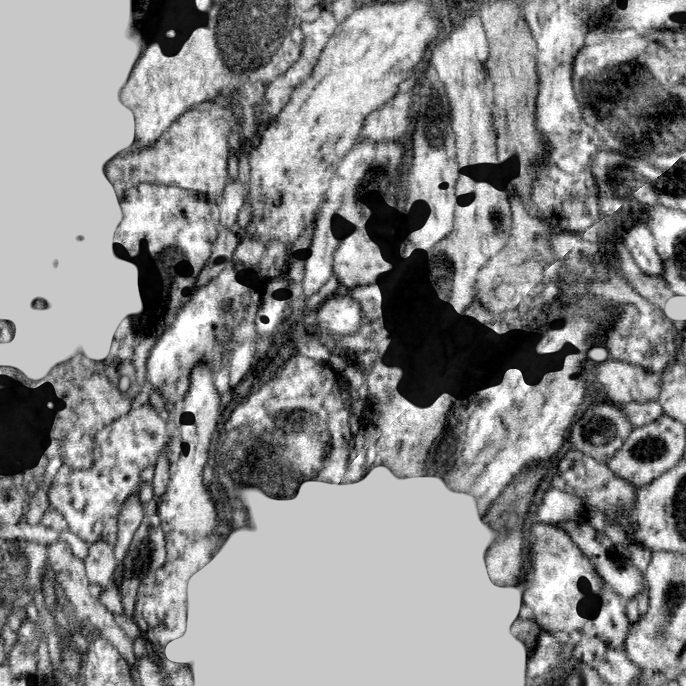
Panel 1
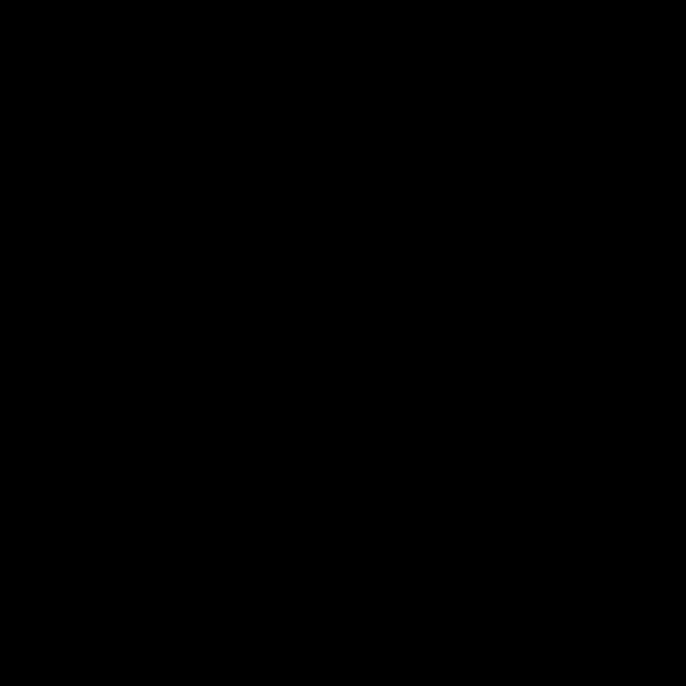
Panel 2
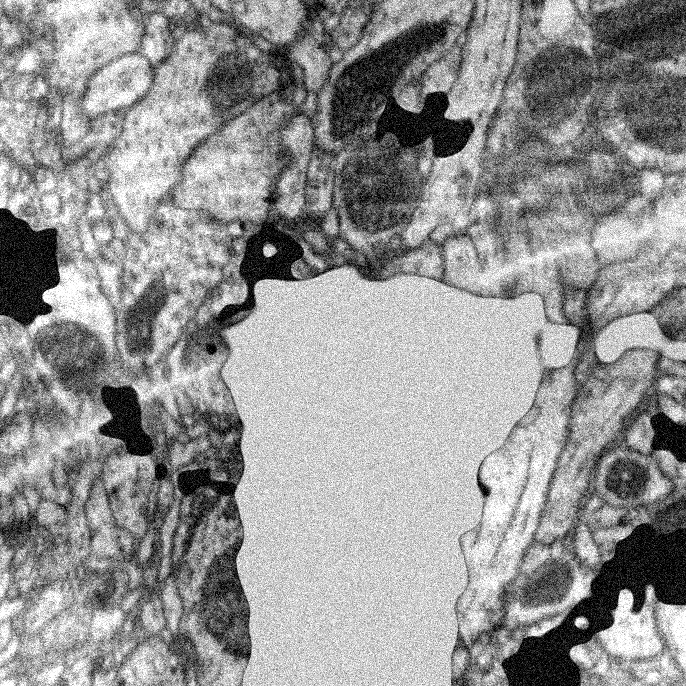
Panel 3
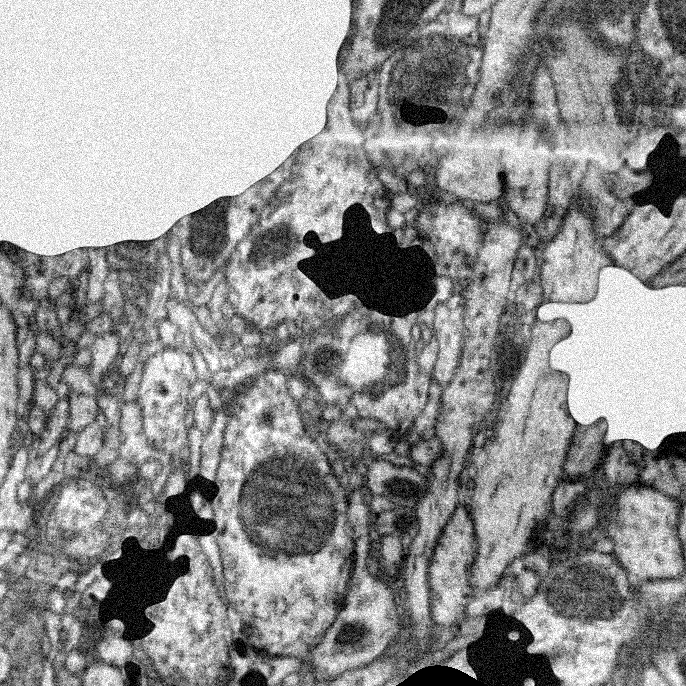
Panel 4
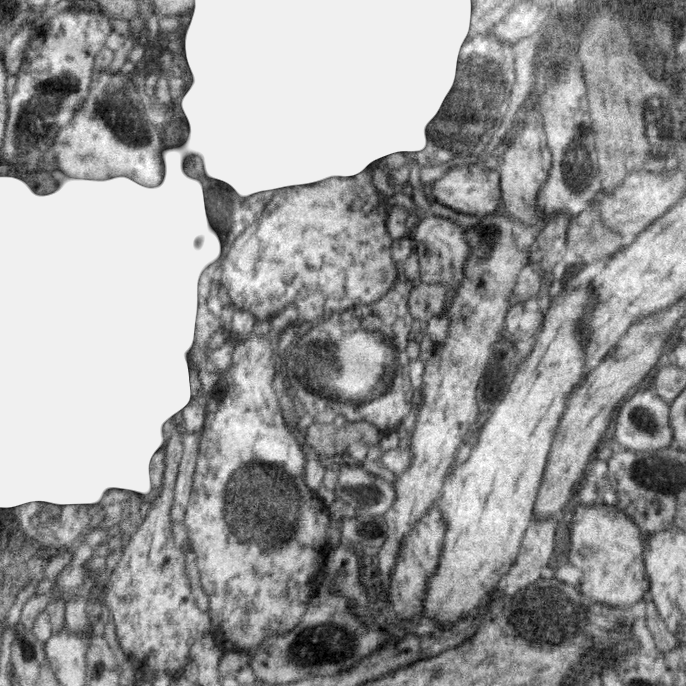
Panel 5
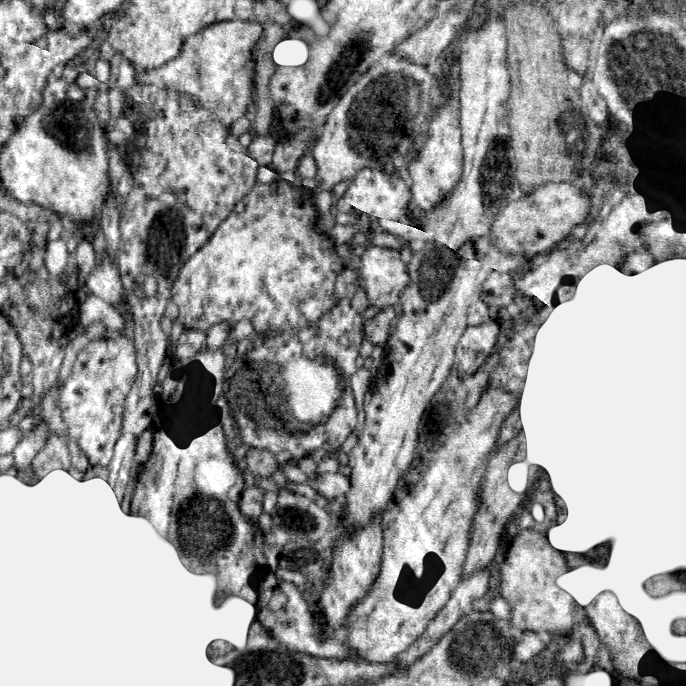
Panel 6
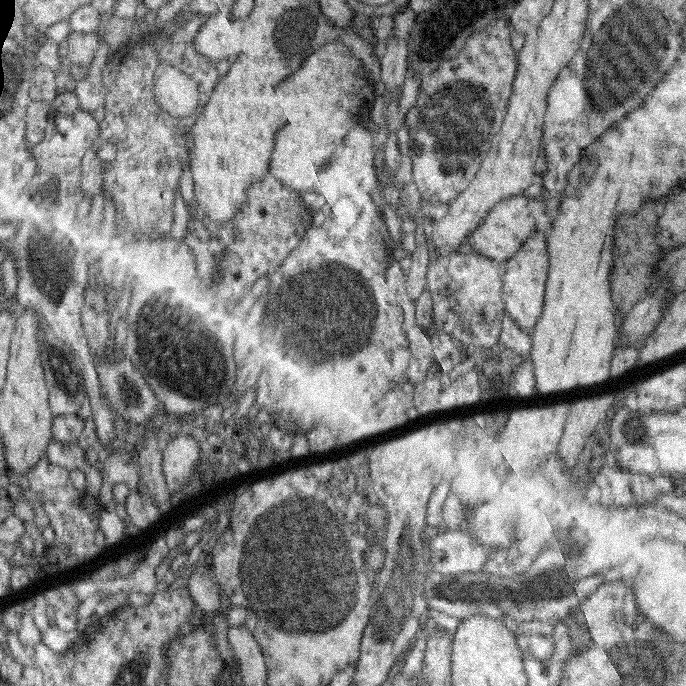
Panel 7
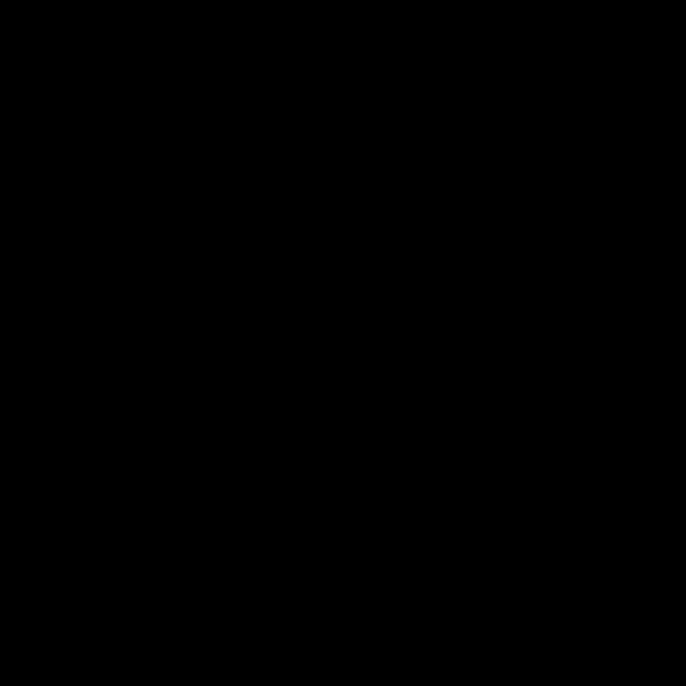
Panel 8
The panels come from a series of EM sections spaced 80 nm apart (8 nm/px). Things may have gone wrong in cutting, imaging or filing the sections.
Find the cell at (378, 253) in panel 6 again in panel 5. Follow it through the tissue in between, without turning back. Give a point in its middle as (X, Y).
(443, 250)

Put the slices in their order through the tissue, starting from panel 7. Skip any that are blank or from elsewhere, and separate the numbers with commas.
7, 3, 4, 5, 6, 1

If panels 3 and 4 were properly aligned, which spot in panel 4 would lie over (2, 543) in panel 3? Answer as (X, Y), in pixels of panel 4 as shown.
(37, 440)

